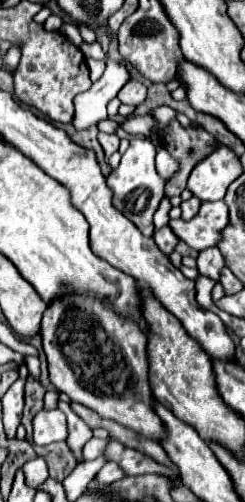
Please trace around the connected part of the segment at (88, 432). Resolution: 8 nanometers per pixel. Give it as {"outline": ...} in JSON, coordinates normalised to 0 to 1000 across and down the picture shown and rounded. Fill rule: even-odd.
{"outline":[[[245,799],[237,815],[261,819],[269,831],[278,831],[278,875],[269,875],[269,882],[278,882],[286,898],[302,902],[310,922],[335,922],[335,918],[343,918],[343,910],[335,910],[335,890],[343,890],[343,882],[351,882],[359,875],[376,875],[376,855],[286,815],[278,803],[253,803],[253,799]]]}

